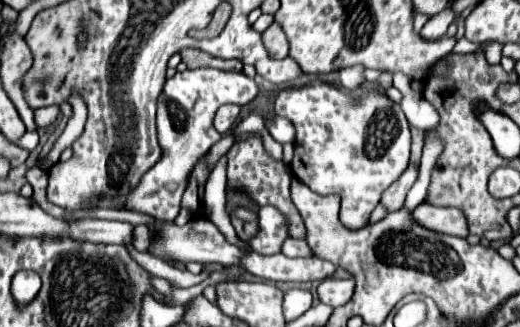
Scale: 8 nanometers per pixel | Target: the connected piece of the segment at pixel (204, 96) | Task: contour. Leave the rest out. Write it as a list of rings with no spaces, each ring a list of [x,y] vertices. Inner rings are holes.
[[[186,69],[166,79],[162,95],[158,97],[158,139],[164,149],[162,159],[142,177],[142,181],[126,193],[126,197],[102,197],[98,207],[128,209],[146,213],[160,221],[174,221],[180,213],[180,199],[188,183],[188,175],[200,155],[220,141],[220,133],[212,133],[212,119],[220,105],[246,105],[254,101],[258,87],[254,79],[244,73],[228,73],[218,69]]]

